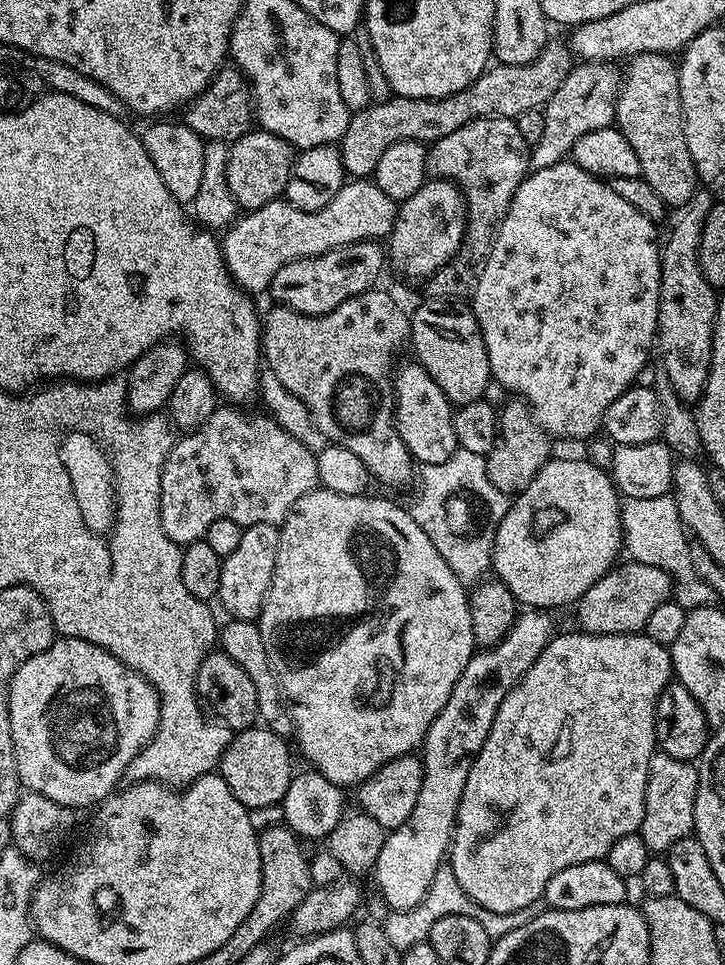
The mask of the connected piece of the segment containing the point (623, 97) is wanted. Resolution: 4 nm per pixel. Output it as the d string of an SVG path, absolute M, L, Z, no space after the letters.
M643 52L631 57L624 66L620 93L616 95L615 127L620 129L626 142L634 146L634 154L638 154L640 163L640 176L650 184L664 205L672 210L683 209L698 191L698 177L686 146L677 61L662 52Z

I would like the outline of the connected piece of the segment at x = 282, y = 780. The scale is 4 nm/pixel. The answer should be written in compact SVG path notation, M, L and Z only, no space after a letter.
M263 726L242 728L233 735L232 741L226 746L224 756L218 765L218 774L226 782L226 786L230 786L234 798L238 798L238 802L242 802L242 806L246 806L250 810L272 810L268 808L274 807L275 804L276 807L283 805L284 795L286 790L290 790L290 782L294 775L292 752L288 749L287 744L285 737L274 734Z

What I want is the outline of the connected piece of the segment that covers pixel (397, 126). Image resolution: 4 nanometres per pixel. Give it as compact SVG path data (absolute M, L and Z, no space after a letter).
M556 38L549 39L548 44L534 58L525 64L502 64L485 68L484 73L466 90L442 98L406 98L392 95L389 100L373 102L361 112L352 113L352 121L346 126L346 134L338 141L340 157L345 173L352 178L368 178L378 166L378 158L394 142L418 140L435 142L454 134L458 126L474 122L485 116L500 116L511 120L526 114L526 110L543 109L554 98L554 90L566 82L566 74L574 66L571 47Z

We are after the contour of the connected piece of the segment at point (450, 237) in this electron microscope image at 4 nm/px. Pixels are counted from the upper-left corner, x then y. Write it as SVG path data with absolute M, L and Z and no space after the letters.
M439 178L425 179L424 185L414 190L410 198L399 201L392 235L386 240L386 256L391 267L393 264L412 280L427 281L459 250L467 223L468 209L457 184Z

